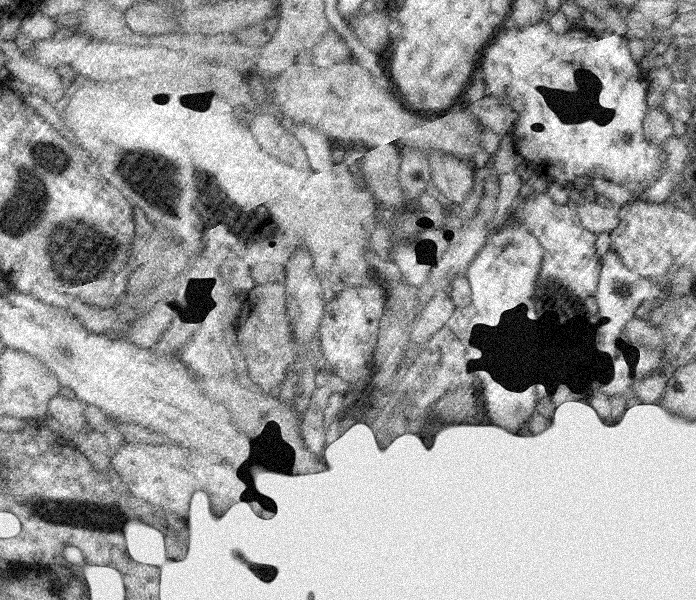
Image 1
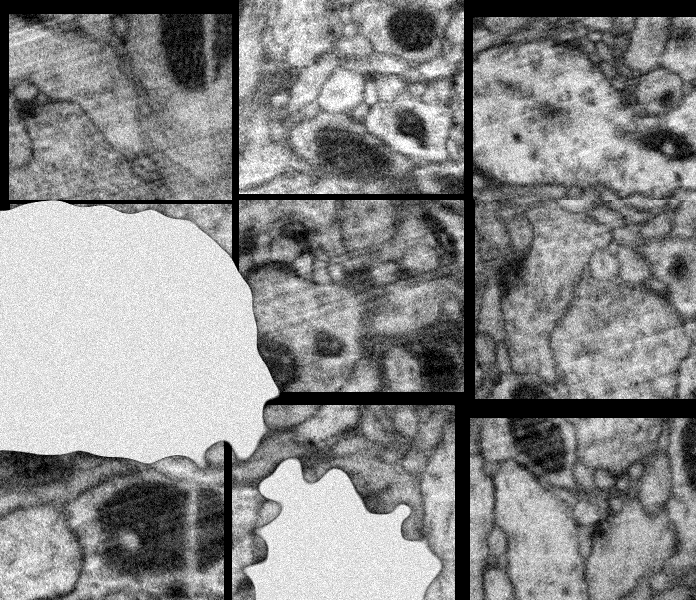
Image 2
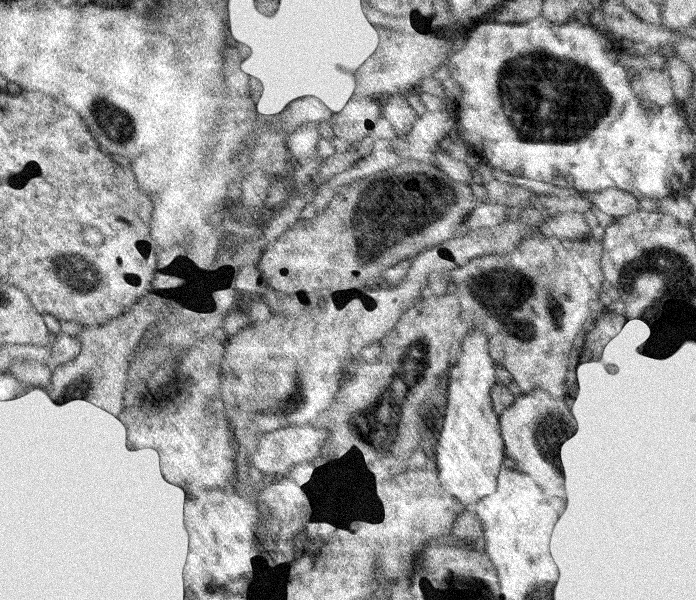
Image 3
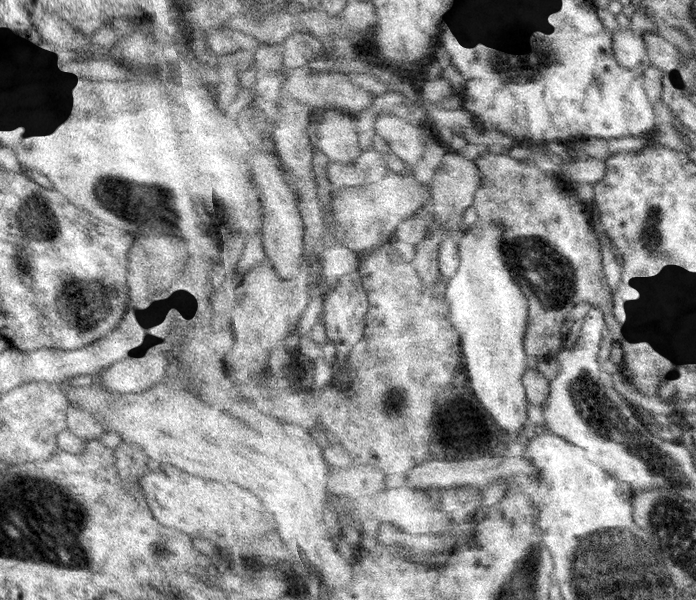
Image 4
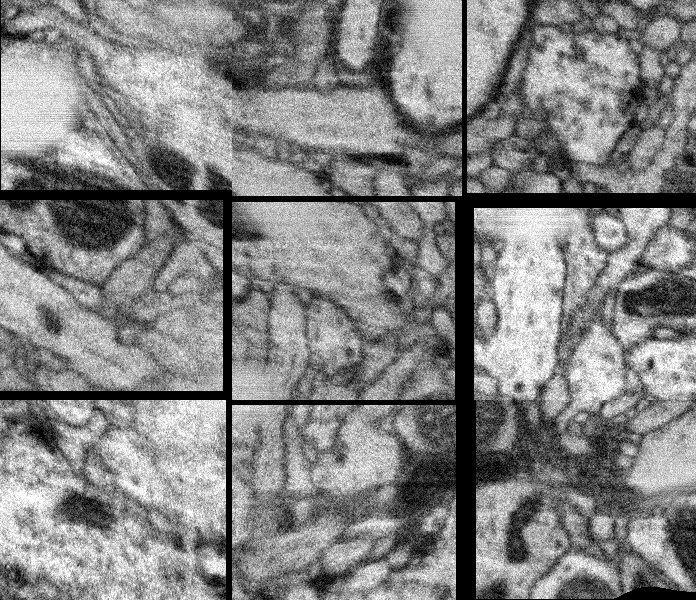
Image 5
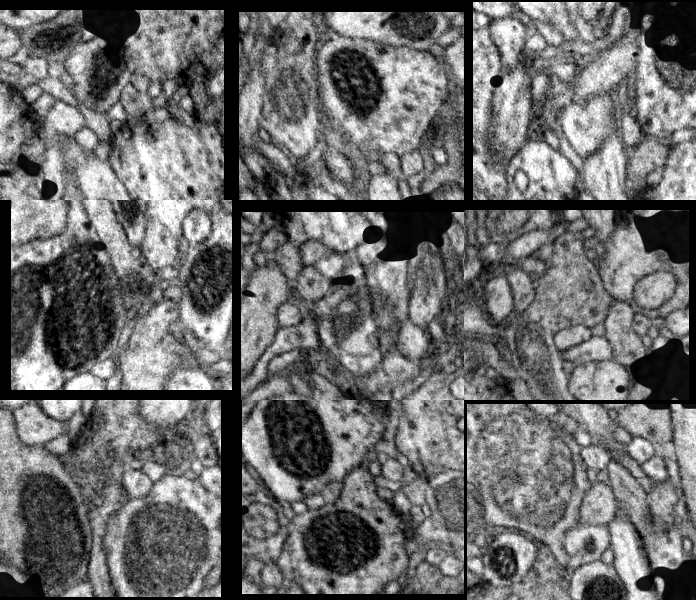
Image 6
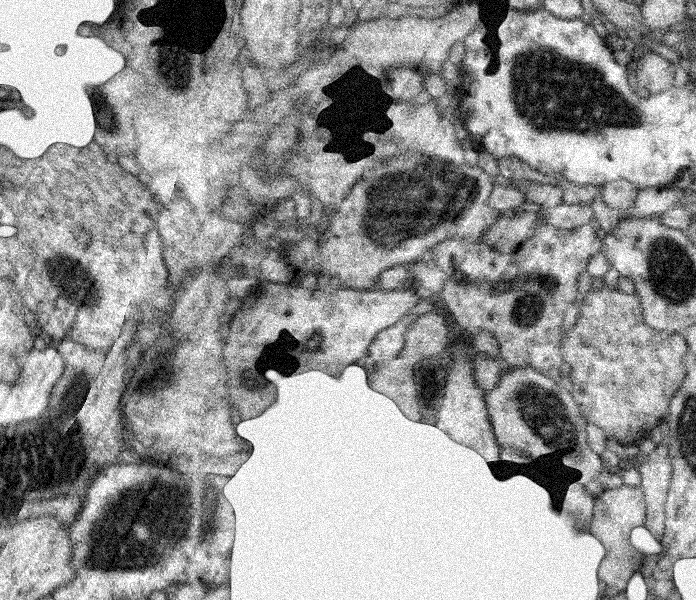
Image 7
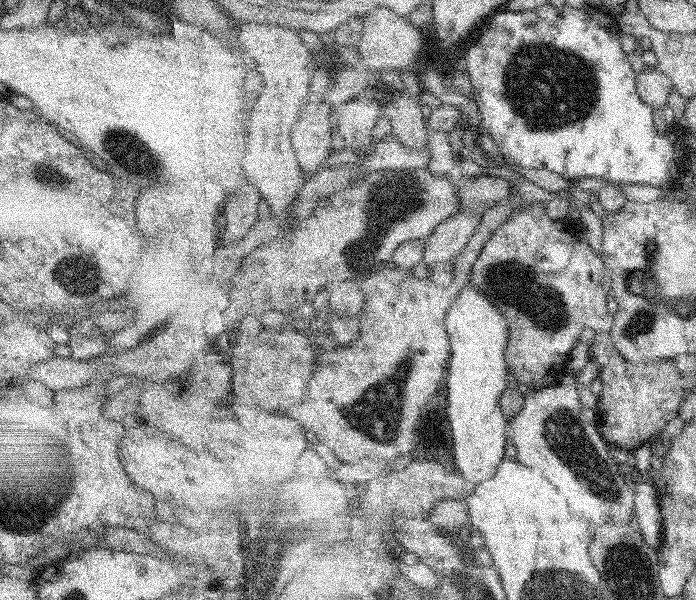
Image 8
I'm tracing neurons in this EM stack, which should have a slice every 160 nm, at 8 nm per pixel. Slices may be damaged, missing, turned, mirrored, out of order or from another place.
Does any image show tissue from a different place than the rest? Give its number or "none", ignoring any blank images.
6

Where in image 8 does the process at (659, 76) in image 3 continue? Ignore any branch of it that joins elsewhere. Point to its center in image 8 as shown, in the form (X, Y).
(654, 88)

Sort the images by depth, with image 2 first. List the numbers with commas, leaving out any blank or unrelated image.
2, 7, 3, 8, 4, 1, 5

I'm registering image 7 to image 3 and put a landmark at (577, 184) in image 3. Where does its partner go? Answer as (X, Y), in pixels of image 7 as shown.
(577, 179)

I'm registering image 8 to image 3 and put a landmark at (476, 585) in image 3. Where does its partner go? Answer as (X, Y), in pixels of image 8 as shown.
(475, 575)

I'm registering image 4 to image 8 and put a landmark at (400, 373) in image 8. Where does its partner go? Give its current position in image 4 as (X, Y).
(409, 355)

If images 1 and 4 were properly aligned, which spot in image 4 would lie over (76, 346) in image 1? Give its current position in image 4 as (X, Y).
(79, 389)

